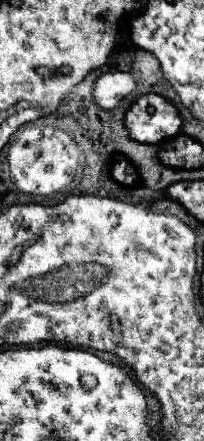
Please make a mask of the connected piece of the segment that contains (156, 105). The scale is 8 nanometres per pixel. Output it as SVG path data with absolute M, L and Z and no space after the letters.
M144 94L134 100L124 116L128 136L142 144L158 144L164 136L180 132L182 120L178 110L158 94Z

